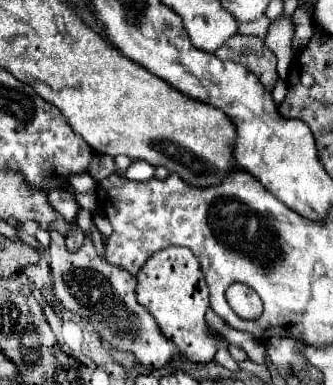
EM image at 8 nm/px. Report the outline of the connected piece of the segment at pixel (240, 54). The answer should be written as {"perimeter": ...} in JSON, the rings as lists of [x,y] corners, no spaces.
{"perimeter":[[[235,35],[231,37],[215,55],[225,61],[235,61],[243,63],[249,71],[253,71],[259,81],[265,85],[267,91],[273,91],[277,83],[277,59],[275,55],[265,55],[269,53],[265,49],[265,43],[257,37],[247,37],[247,35]]]}

